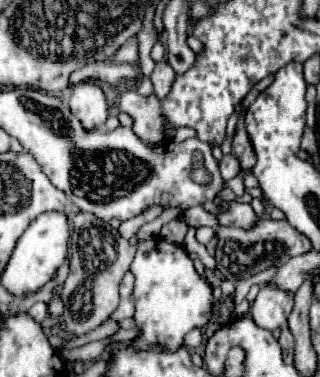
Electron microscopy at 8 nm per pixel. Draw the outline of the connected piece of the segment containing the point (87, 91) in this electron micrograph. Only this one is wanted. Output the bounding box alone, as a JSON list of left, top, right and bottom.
[69,82,109,130]

